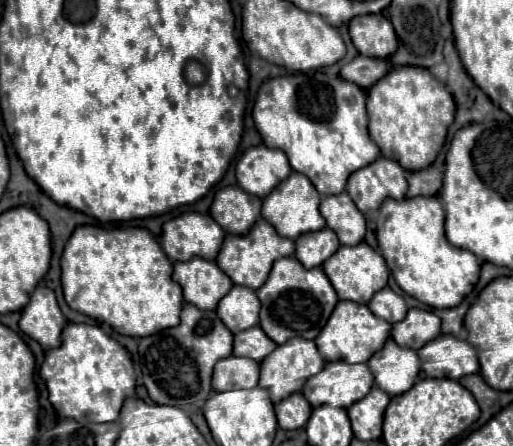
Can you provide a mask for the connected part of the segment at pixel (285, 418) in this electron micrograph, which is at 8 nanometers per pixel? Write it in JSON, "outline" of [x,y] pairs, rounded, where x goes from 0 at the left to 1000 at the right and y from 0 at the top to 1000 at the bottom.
{"outline":[[[575,879],[567,888],[559,888],[556,897],[548,897],[544,906],[536,906],[536,928],[540,928],[540,946],[552,964],[575,964],[598,951],[602,933],[606,933],[606,910],[598,906],[595,888],[587,879]]]}

